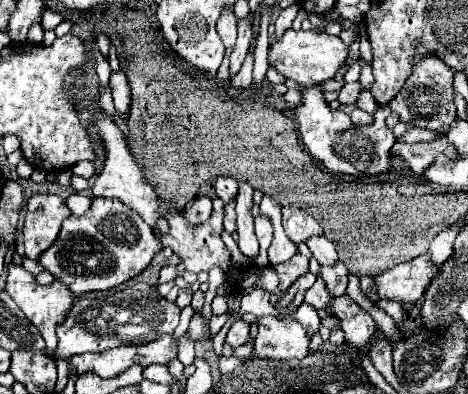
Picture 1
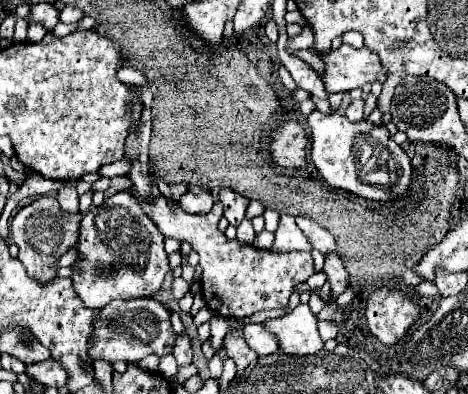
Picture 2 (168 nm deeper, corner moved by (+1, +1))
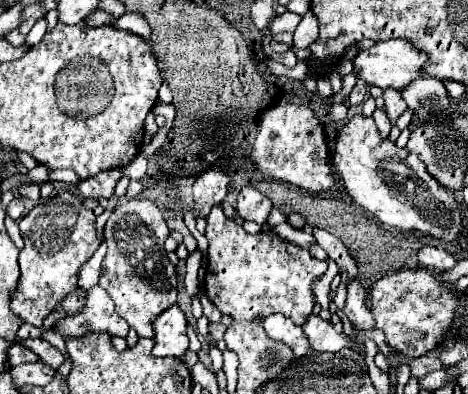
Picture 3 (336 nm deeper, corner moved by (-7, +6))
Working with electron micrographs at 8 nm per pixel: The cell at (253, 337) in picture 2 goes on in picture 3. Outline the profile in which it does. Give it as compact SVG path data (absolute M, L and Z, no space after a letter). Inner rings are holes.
M272 314L268 318L264 318L264 330L270 338L286 342L296 356L308 356L312 354L312 346L308 342L308 338L302 334L302 328L296 326L290 318L282 316L282 314Z

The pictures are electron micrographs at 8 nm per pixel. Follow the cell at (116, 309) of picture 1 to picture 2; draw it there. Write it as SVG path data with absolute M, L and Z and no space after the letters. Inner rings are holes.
M116 299L108 307L98 309L96 327L88 337L88 355L92 361L138 361L146 355L166 355L174 347L174 331L170 325L170 311L158 299Z

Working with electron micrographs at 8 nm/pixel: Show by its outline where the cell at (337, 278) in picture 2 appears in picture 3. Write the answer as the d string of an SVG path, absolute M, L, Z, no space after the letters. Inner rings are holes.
M352 280L346 288L348 288L348 298L346 298L344 314L352 322L354 330L362 332L362 330L374 328L374 318L366 306L366 292L364 292L360 280Z

